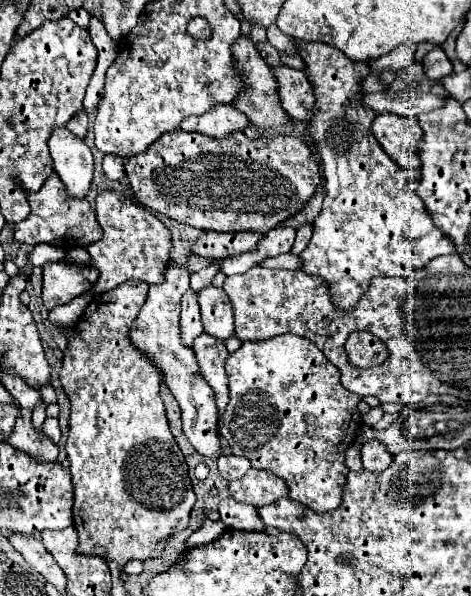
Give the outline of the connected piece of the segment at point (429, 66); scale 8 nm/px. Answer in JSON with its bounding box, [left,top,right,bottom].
[423,46,453,80]

